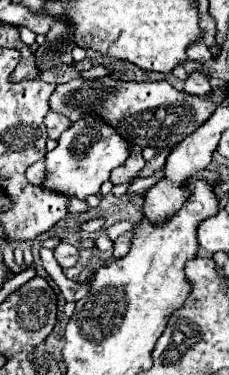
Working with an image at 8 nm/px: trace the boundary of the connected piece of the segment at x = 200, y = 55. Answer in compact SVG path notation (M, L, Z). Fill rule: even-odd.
M194 41L186 49L186 57L192 59L192 61L202 61L202 63L210 63L212 61L212 53L208 51L208 47L202 41Z

